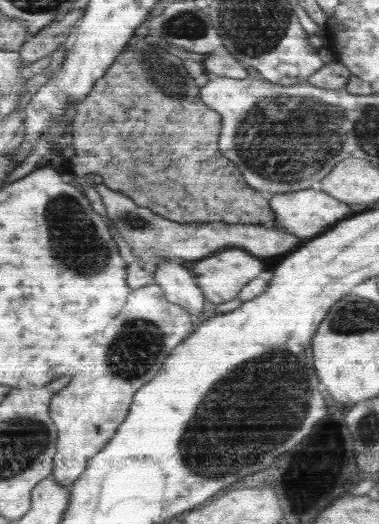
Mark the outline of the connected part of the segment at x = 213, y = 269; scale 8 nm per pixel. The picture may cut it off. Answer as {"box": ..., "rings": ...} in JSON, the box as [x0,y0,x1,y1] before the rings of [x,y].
{"box":[192,248,266,304],"rings":[[[230,248],[195,261],[192,274],[196,284],[203,290],[206,300],[214,304],[222,304],[236,298],[241,288],[253,281],[262,270],[266,270],[266,268],[262,266],[262,262],[256,256],[244,249]]]}

